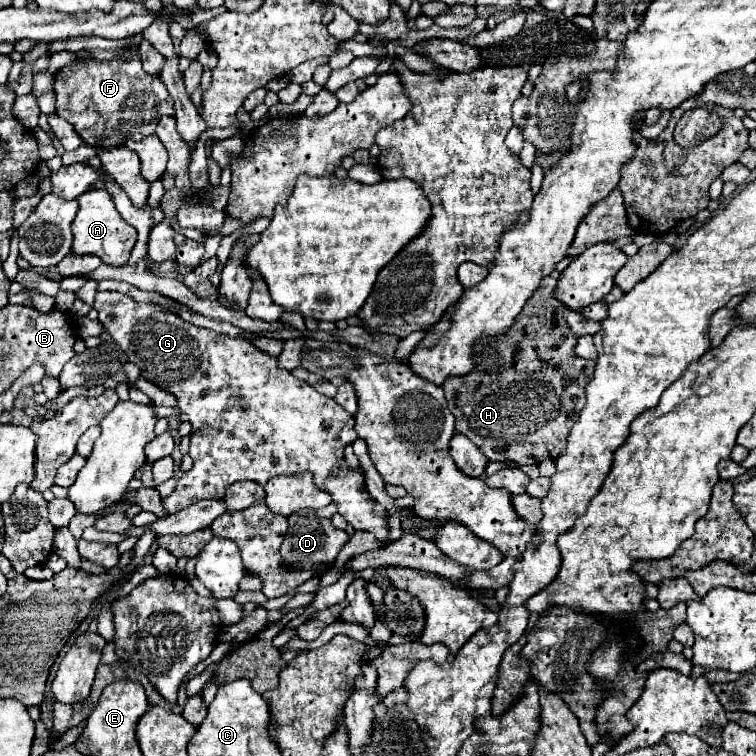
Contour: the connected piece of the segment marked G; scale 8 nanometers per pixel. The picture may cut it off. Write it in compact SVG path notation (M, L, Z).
M104 291L96 293L92 307L98 311L100 323L106 327L106 331L128 355L128 361L140 369L144 379L172 393L178 399L176 409L180 419L190 421L192 425L190 457L194 467L178 479L174 493L162 501L168 513L178 513L180 509L202 499L222 499L224 491L240 479L266 485L268 479L276 475L296 475L308 471L314 475L314 483L332 495L334 503L338 505L338 513L346 519L346 523L350 523L354 529L360 527L362 531L374 533L382 545L392 543L388 517L374 511L376 501L366 489L362 465L352 469L344 459L344 449L358 439L354 431L354 417L330 397L296 379L290 371L280 369L276 357L258 351L250 341L232 339L224 333L188 325L178 315L162 311L154 303L136 303L124 293Z

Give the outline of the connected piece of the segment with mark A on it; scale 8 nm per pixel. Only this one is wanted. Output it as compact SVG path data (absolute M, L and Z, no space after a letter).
M90 189L78 197L80 211L72 223L72 233L74 233L74 243L72 243L72 253L76 255L96 255L102 259L106 265L122 267L128 265L130 251L136 245L138 233L132 225L128 225L120 213L114 207L112 195L106 189Z

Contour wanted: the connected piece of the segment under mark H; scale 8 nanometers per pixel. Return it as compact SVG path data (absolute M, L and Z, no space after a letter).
M554 275L542 281L542 287L528 299L516 323L508 331L508 337L482 339L474 347L476 373L466 375L466 379L450 377L444 385L448 409L456 417L456 433L466 435L488 457L488 461L514 461L522 467L538 465L544 459L556 459L566 447L566 437L586 405L584 389L594 375L596 363L574 353L578 339L564 321L564 305L552 297L554 285Z

